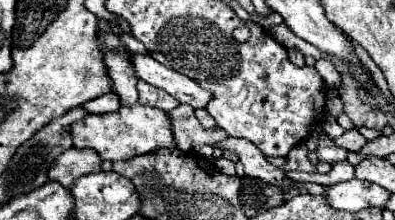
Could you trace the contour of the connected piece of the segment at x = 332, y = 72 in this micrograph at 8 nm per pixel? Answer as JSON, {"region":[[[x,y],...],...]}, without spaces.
{"region":[[[320,59],[320,61],[316,61],[316,69],[318,69],[318,73],[322,75],[322,79],[326,81],[328,87],[340,87],[340,73],[332,65],[332,61]]]}

